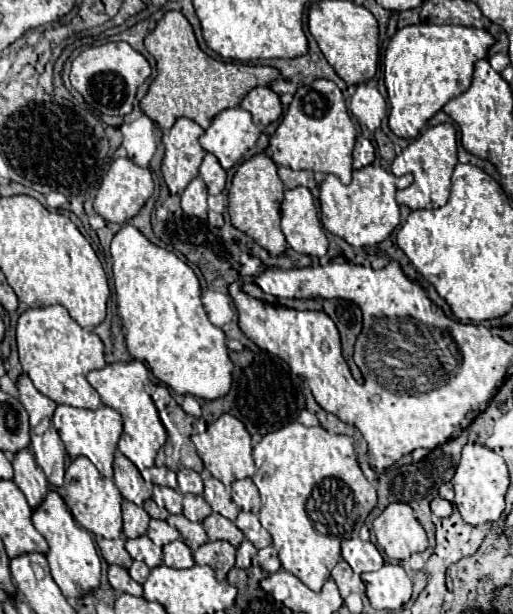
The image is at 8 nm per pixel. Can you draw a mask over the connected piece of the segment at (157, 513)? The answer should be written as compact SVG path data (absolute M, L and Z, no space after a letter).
M147 499L143 507L145 507L145 511L147 511L153 519L166 520L170 515L165 508L158 507L153 499Z

